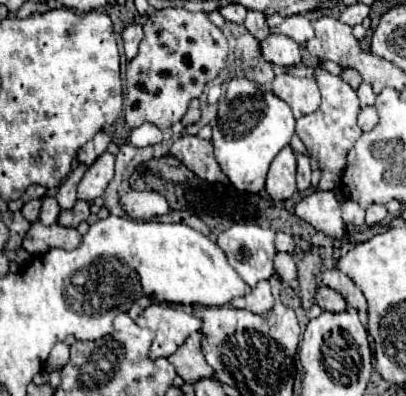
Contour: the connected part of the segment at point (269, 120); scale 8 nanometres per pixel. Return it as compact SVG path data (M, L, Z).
M234 77L228 81L226 99L218 105L216 125L212 127L212 145L224 175L238 191L260 193L264 189L268 167L280 149L290 143L294 123L296 119L288 103L272 91L262 91L246 77Z

